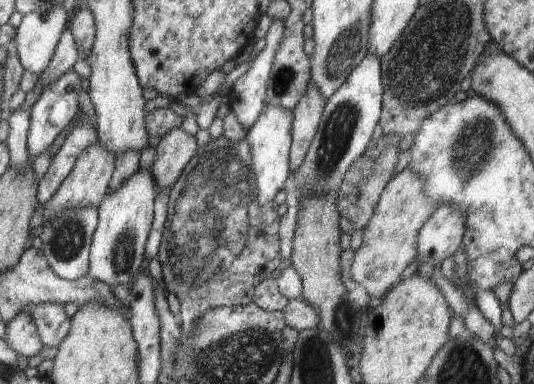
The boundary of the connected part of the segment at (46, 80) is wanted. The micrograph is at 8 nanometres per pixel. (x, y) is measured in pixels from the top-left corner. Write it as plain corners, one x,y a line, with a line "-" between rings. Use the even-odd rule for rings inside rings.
67,27
60,36
60,41
54,51
54,57
50,61
50,65
40,74
40,83
38,89
40,93
44,93
44,89
54,83
56,79
60,79
66,71
73,69
74,63
78,61
78,49
76,47
76,39
72,35
72,31

